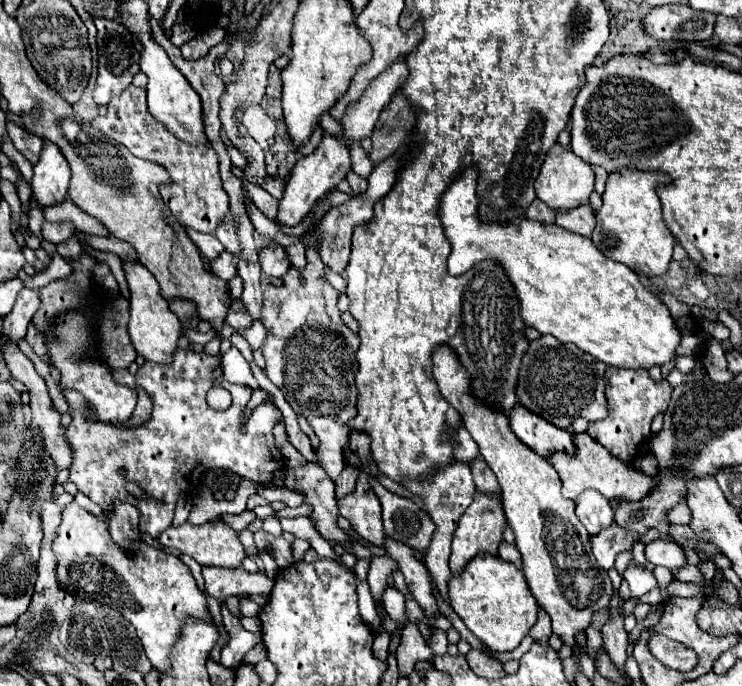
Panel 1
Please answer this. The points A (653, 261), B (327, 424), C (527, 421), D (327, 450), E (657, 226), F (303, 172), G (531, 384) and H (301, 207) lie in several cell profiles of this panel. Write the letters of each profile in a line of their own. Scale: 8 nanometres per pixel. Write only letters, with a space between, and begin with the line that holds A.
A E
B D
C
F H
G

